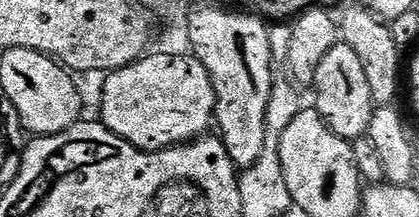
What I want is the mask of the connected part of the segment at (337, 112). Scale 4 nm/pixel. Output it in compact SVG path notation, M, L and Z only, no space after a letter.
M336 43L321 59L321 67L317 67L317 75L313 82L315 89L314 108L325 119L325 123L346 141L354 142L356 137L366 134L371 114L377 106L370 95L368 80L365 79L364 68L361 67L360 56L353 51L353 47L342 43Z

